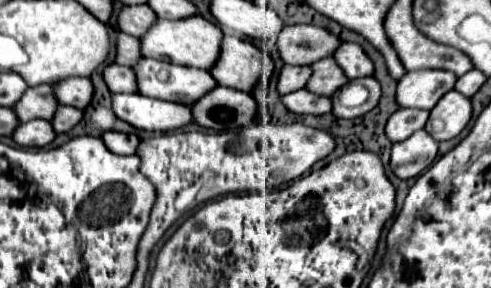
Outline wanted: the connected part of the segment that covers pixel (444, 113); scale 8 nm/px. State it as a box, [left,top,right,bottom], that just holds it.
[425,90,471,142]

